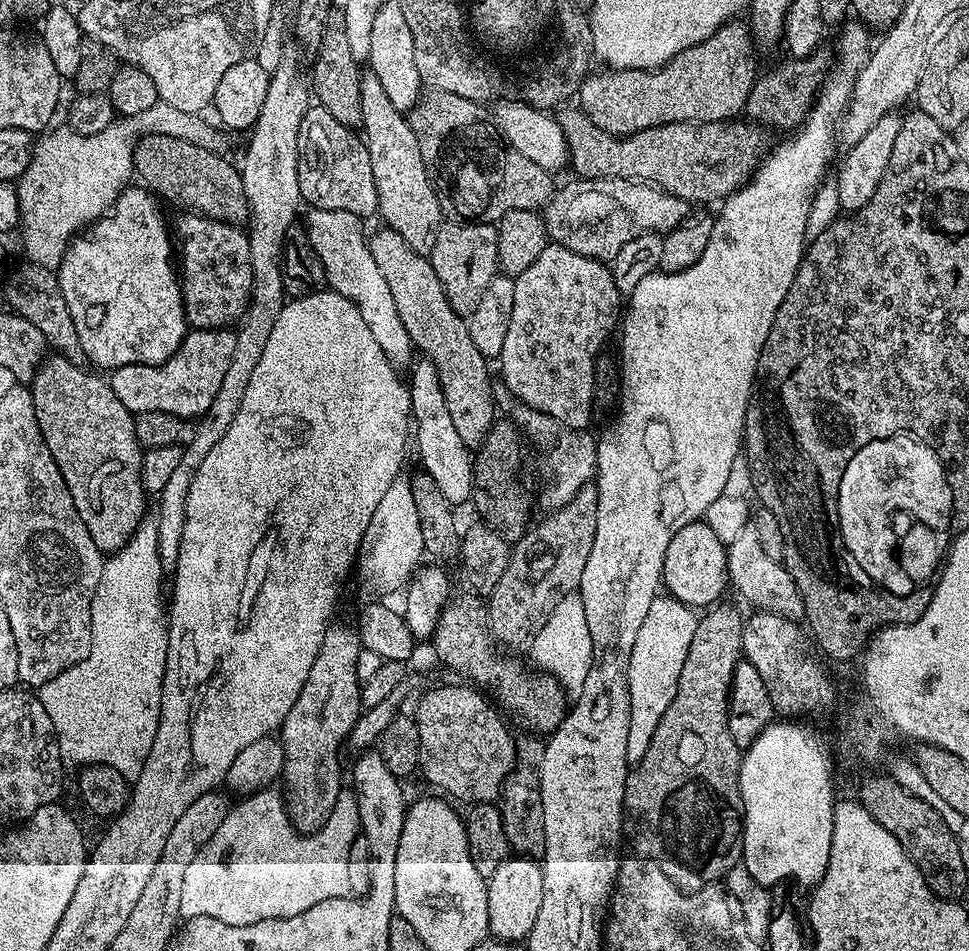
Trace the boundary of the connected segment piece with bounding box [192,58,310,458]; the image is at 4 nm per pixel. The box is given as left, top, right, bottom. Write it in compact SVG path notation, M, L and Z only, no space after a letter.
M281 60L280 65L270 74L270 86L267 88L262 113L251 129L252 136L246 156L243 162L240 162L244 192L250 208L248 241L252 268L252 300L235 331L234 353L230 358L229 369L222 378L221 389L215 395L210 410L205 412L197 423L192 448L198 451L200 458L210 454L234 422L238 407L242 404L242 397L246 394L247 383L262 358L267 339L270 338L278 315L284 309L288 298L284 284L283 251L293 227L291 224L298 208L302 206L303 196L298 186L297 170L298 138L304 114L310 107L309 101L304 101L305 85L303 88L300 84L292 84L292 75L295 74L296 68L290 60Z

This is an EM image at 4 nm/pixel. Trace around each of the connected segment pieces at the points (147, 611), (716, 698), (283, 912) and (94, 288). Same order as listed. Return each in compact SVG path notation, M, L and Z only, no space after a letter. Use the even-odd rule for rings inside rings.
M145 519L144 523L136 528L135 534L128 537L128 541L119 548L118 551L111 553L105 559L102 578L98 578L98 590L94 590L94 598L90 606L90 622L92 623L92 641L88 656L82 662L62 670L50 682L43 684L38 690L38 695L42 706L46 706L46 714L50 714L50 722L56 731L56 739L60 741L63 755L69 761L82 760L81 762L96 761L108 764L110 767L121 772L129 781L135 781L140 775L142 766L150 754L150 746L154 746L154 734L158 734L158 722L160 721L160 707L162 706L162 682L164 681L164 667L166 666L166 654L168 653L168 622L166 619L166 582L164 586L164 575L166 569L160 555L158 554L158 530L156 529L155 519Z
M717 602L707 609L699 617L697 630L690 641L690 648L687 651L686 662L683 663L682 672L678 677L677 693L674 694L674 700L670 702L669 708L662 715L661 721L658 722L657 729L654 730L653 737L650 738L649 748L646 750L640 760L635 761L634 767L629 771L624 787L624 828L626 836L632 839L631 851L635 855L650 860L657 864L684 892L697 892L709 882L720 882L728 875L728 871L737 867L741 863L744 854L744 803L740 793L740 761L742 759L742 750L730 738L728 729L728 691L732 689L732 679L734 670L742 658L744 647L742 646L742 634L744 633L744 620L740 612L732 604Z
M261 790L243 797L241 804L233 803L214 838L198 850L194 862L190 862L182 881L182 906L184 920L196 916L218 918L230 926L250 926L263 920L290 918L310 910L310 906L324 905L326 898L342 898L353 895L354 879L351 876L351 847L361 835L358 802L351 791L341 791L332 813L323 824L305 834L292 822L283 795L276 790Z
M125 187L110 211L91 225L89 236L80 234L73 239L58 269L62 298L66 298L70 318L74 318L78 342L85 357L93 360L97 369L166 362L190 331L188 319L184 317L180 277L174 267L174 240L169 225L167 228L160 217L157 197L147 187L132 187Z

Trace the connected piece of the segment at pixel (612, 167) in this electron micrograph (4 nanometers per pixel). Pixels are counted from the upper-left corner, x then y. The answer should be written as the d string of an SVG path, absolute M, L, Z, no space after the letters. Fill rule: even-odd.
M579 106L565 107L558 119L568 143L570 168L577 177L622 178L654 184L689 202L720 202L731 196L752 179L762 156L757 129L740 118L711 120L708 124L663 124L629 136L610 135Z

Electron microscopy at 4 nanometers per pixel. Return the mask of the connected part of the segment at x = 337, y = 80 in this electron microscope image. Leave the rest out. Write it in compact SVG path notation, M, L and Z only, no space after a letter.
M333 8L326 18L324 29L322 30L322 42L318 46L318 50L314 54L316 60L312 64L312 88L310 84L310 92L317 96L319 107L330 110L330 114L334 114L334 118L338 118L338 122L342 122L342 126L353 130L359 129L364 123L362 116L362 90L360 89L360 77L362 75L361 65L354 58L354 54L350 51L350 42L346 35L346 18L344 17L344 9Z

